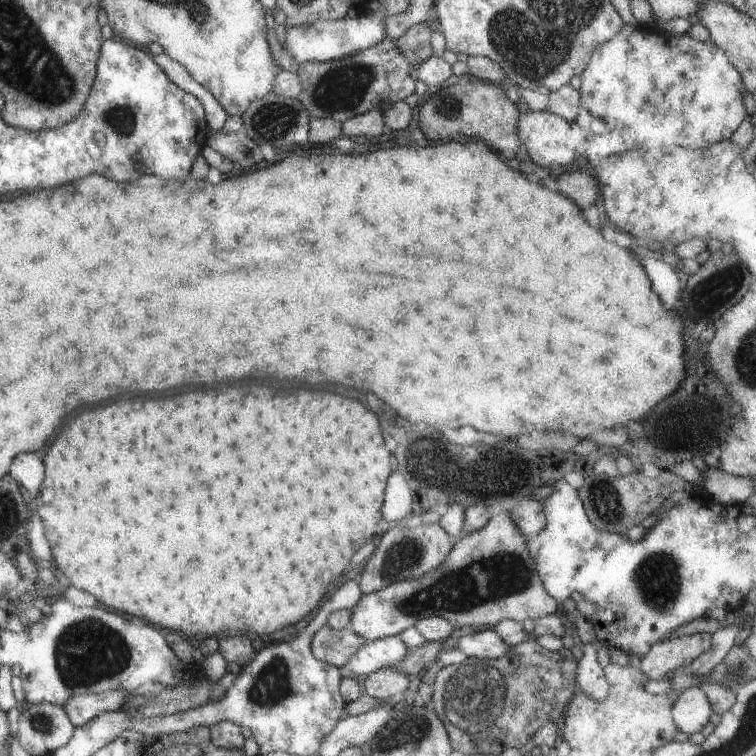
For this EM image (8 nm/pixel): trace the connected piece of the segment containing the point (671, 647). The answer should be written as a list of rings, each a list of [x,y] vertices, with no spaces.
[[[695,632],[685,636],[673,636],[656,642],[633,663],[641,672],[643,682],[661,680],[667,672],[687,666],[711,646],[711,633]]]

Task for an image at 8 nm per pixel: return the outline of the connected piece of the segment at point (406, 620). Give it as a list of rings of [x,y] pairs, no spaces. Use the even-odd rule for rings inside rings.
[[[501,511],[491,517],[483,528],[469,532],[454,543],[445,557],[433,570],[421,574],[419,578],[400,580],[388,584],[375,592],[361,595],[357,604],[352,606],[353,612],[346,627],[365,638],[367,641],[384,639],[407,627],[413,627],[417,620],[427,617],[443,617],[454,626],[495,626],[502,620],[523,621],[525,618],[535,620],[540,616],[555,613],[559,610],[559,601],[549,596],[539,580],[534,562],[527,552],[526,539],[515,528],[513,520],[507,516],[507,512]]]

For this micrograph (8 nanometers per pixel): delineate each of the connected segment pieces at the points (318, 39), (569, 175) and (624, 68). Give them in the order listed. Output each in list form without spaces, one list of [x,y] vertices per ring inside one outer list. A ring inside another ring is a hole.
[[[374,12],[352,18],[339,18],[339,20],[315,20],[304,26],[285,27],[285,41],[281,46],[297,64],[307,61],[329,62],[345,56],[353,56],[359,50],[375,46],[385,40],[385,28],[381,16]]]
[[[580,171],[565,172],[555,178],[557,192],[571,198],[579,208],[587,208],[597,198],[597,181]]]
[[[623,24],[615,36],[598,44],[580,74],[579,112],[572,120],[585,134],[583,156],[589,166],[595,169],[601,158],[631,148],[661,148],[669,142],[699,150],[728,140],[749,113],[741,102],[746,92],[741,73],[725,56],[711,40],[701,42],[687,33],[643,32],[639,24]]]

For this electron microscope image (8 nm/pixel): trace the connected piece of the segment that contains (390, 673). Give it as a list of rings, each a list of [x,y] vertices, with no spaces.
[[[391,667],[380,668],[366,675],[363,693],[377,700],[385,700],[397,692],[403,692],[409,684],[407,674],[401,674]]]

